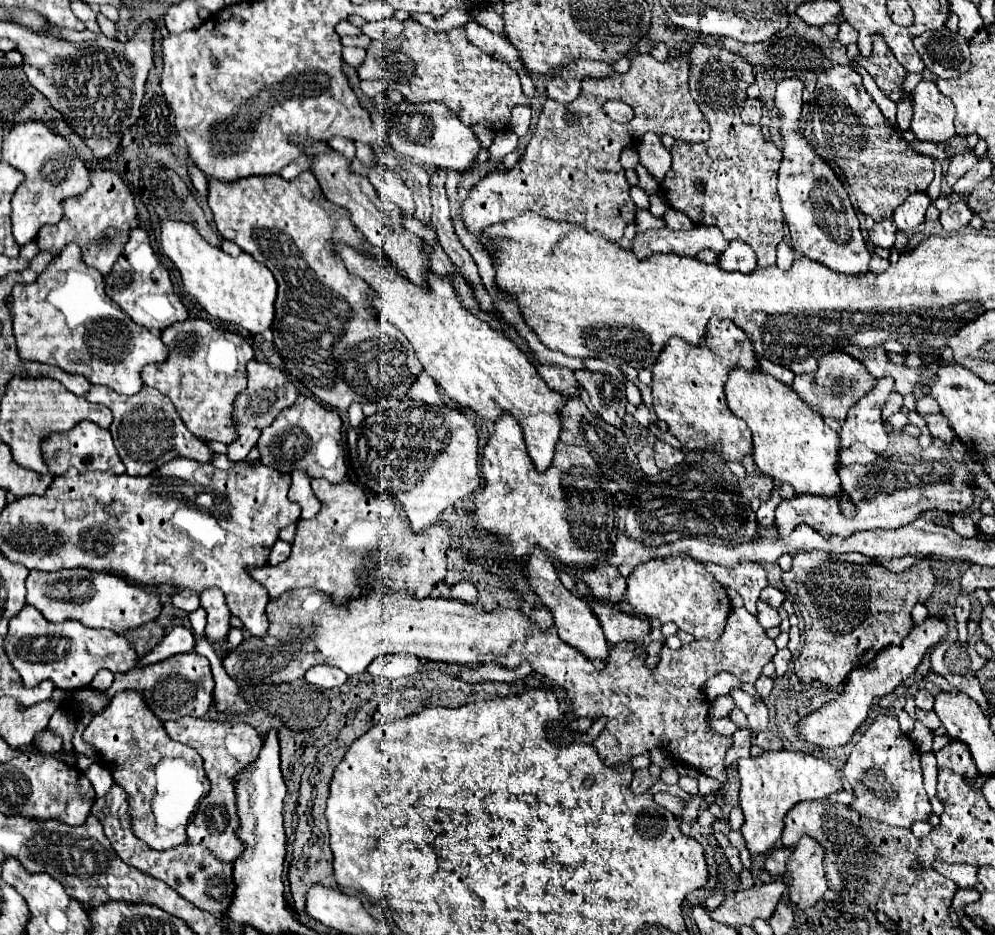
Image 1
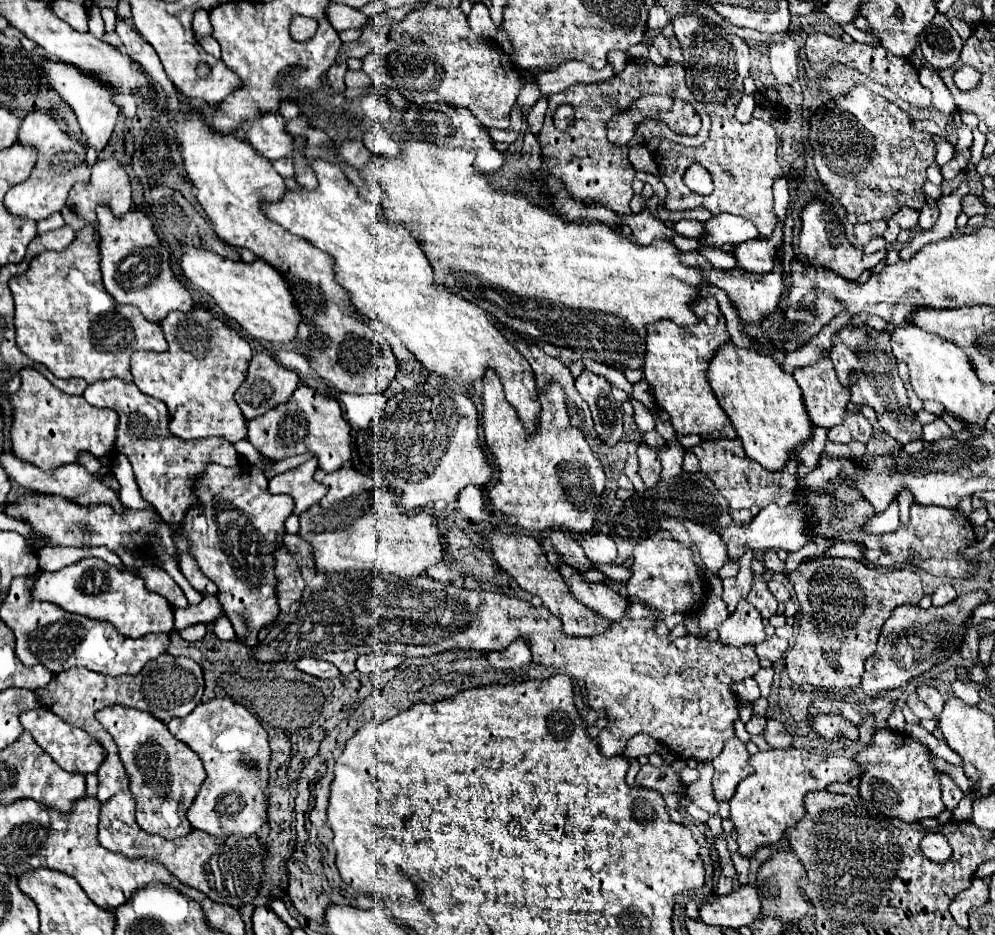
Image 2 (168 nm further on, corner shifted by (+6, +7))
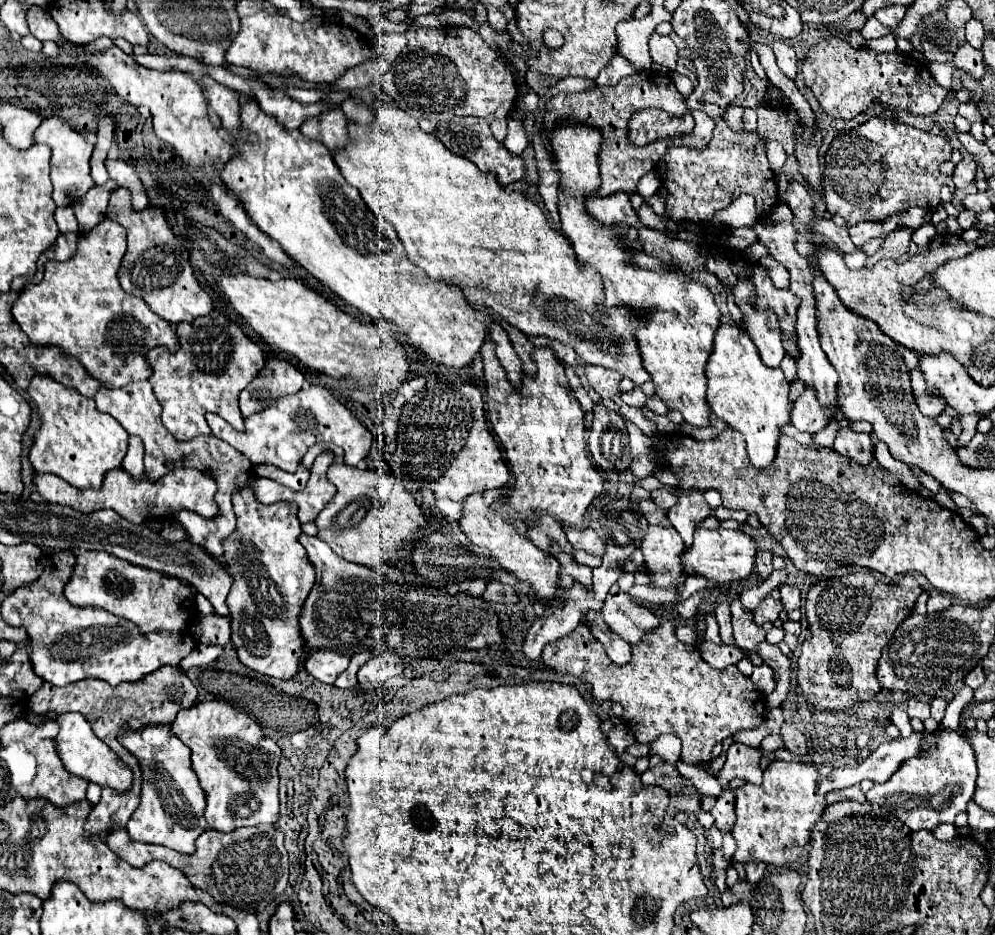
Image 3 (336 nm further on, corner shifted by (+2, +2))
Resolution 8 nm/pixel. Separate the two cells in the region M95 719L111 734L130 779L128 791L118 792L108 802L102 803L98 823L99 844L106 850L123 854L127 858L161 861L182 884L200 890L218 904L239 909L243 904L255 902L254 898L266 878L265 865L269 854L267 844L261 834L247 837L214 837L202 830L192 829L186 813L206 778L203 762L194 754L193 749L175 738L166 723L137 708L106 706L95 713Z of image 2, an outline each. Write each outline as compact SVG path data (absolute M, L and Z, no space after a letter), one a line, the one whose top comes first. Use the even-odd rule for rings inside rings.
M121 705L106 706L95 713L95 719L111 734L119 749L123 767L129 775L128 791L135 799L135 820L139 828L166 840L188 836L192 827L186 813L206 778L201 759L171 734L166 723L149 712Z
M130 791L118 792L102 803L98 823L99 844L127 858L146 858L161 861L171 875L182 884L200 890L218 904L240 908L253 903L265 880L269 850L261 834L247 837L214 837L202 830L192 829L188 836L166 840L156 834L148 834L139 828L135 820L136 803Z

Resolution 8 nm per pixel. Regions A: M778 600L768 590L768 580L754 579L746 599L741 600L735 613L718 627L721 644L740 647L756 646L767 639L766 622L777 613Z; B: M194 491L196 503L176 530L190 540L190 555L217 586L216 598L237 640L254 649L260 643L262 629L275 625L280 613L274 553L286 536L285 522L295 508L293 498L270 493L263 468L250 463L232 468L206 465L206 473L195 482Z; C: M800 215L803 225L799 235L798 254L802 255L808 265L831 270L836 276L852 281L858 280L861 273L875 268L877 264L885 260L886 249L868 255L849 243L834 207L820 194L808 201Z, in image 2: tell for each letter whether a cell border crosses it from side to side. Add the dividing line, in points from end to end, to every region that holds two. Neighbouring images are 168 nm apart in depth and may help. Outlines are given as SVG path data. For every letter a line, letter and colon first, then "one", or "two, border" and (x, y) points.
A: two, border (746, 598), (757, 610), (765, 622)
B: one
C: one

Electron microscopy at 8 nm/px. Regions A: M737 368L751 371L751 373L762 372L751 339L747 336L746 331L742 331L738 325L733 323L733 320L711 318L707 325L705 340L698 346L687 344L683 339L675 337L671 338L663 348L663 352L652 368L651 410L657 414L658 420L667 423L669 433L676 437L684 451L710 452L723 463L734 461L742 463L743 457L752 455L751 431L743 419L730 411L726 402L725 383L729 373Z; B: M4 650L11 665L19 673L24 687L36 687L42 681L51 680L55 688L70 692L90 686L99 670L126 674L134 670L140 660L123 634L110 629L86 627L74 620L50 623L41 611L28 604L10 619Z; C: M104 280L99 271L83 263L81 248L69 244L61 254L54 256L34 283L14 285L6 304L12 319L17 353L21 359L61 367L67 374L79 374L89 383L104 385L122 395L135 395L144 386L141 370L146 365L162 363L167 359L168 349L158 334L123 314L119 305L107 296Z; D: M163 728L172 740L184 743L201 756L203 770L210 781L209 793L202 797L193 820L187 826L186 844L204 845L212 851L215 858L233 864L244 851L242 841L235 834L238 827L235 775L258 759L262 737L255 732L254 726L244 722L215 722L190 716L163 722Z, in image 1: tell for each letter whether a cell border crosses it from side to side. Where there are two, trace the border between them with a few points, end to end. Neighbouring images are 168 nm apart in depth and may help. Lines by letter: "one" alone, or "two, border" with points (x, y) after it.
A: one
B: one
C: one
D: one

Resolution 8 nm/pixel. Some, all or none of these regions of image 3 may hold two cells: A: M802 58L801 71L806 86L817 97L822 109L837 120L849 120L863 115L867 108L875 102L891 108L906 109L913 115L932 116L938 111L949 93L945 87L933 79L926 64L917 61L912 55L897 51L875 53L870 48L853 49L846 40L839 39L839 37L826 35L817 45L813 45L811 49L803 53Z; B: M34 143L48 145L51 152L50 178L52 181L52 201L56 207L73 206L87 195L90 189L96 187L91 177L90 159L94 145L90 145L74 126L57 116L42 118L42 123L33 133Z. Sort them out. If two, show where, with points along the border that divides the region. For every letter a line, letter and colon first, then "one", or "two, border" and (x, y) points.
A: one
B: one

